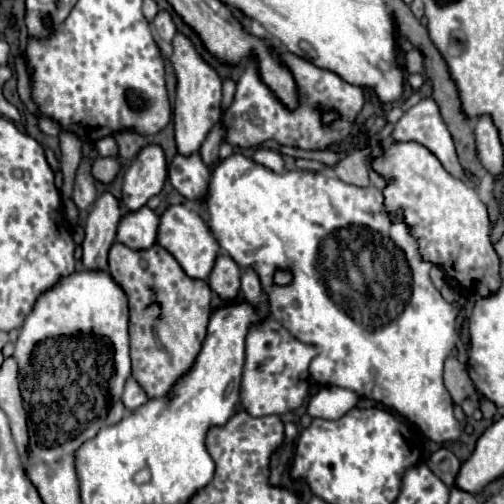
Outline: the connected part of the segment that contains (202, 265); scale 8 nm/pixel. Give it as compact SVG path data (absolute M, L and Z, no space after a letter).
M173 204L161 214L157 228L157 244L163 246L167 252L171 252L191 278L201 278L201 280L209 276L209 272L213 270L213 262L219 254L219 244L213 238L203 216L197 210L187 208L183 204Z

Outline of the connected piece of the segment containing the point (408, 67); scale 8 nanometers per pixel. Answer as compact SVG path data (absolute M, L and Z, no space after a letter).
M413 48L413 50L409 50L407 54L405 54L405 62L403 62L403 66L405 66L405 72L419 72L421 74L421 54L417 54L417 50Z

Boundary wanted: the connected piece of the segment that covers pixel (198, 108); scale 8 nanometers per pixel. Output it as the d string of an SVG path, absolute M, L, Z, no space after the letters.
M177 32L173 38L173 54L169 56L175 76L177 76L177 94L175 94L175 142L177 150L181 154L193 154L193 150L199 150L205 136L213 128L213 124L221 118L221 78L219 74L201 58L201 54L195 50L193 42Z

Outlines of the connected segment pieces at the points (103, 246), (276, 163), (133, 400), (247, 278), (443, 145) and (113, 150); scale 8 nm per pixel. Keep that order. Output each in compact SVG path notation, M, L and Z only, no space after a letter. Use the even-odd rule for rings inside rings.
M103 192L87 214L85 240L83 240L83 264L89 270L107 270L107 254L115 242L115 232L121 220L119 200L111 192Z
M259 148L253 154L253 162L269 168L271 172L281 172L284 170L284 160L280 152L276 150L267 150L267 148Z
M129 378L129 382L125 384L125 392L123 392L123 404L125 404L125 408L129 410L129 412L133 412L133 410L137 410L139 406L143 406L149 398L147 398L147 394L145 394L145 390L133 380L133 378Z
M245 268L241 272L241 292L247 302L253 302L253 304L261 302L261 282L253 268Z
M431 98L421 100L413 108L409 108L409 112L405 112L401 120L395 124L391 138L393 142L423 144L431 154L437 156L437 160L451 176L465 180L465 172L457 160L451 134L445 122L441 122L437 104Z
M101 138L99 142L95 142L95 148L97 148L97 152L99 154L117 154L119 152L119 148L117 148L117 142L115 142L115 138Z

